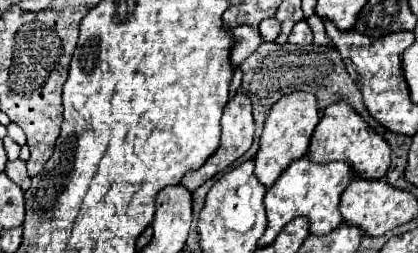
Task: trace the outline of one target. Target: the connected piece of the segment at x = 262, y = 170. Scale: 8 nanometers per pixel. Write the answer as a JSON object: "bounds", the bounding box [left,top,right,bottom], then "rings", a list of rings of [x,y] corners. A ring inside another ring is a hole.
{"bounds":[254,91,320,187],"rings":[[[296,91],[296,93],[290,93],[286,97],[282,97],[268,113],[266,121],[264,121],[264,131],[262,131],[262,137],[260,137],[260,149],[256,153],[256,169],[254,169],[254,175],[258,177],[258,181],[266,187],[274,185],[274,181],[284,173],[284,169],[306,155],[308,151],[308,143],[310,143],[310,137],[312,137],[312,131],[314,127],[318,125],[318,119],[320,119],[320,113],[318,113],[318,107],[316,107],[316,97],[312,93],[302,93],[302,91]]]}

